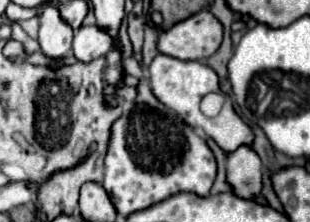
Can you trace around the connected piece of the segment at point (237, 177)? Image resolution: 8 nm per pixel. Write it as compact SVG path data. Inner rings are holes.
M239 146L235 152L227 154L227 184L235 196L257 200L263 190L261 178L263 164L251 146Z

